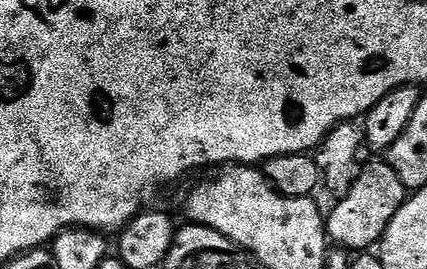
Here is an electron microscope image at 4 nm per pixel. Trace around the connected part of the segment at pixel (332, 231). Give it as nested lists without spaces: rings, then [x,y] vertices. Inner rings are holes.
[[[386,161],[371,162],[360,169],[354,184],[347,194],[338,199],[339,202],[325,218],[327,237],[336,247],[344,251],[367,252],[383,241],[383,234],[404,202],[409,197],[409,188],[397,176],[397,172]]]

